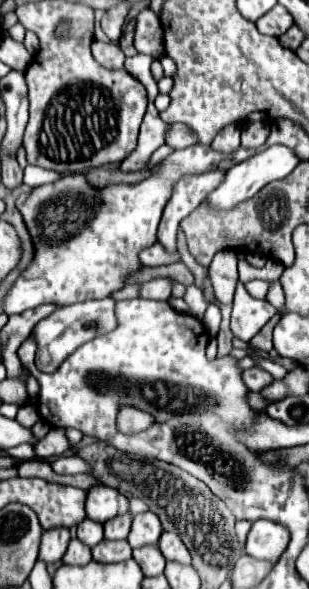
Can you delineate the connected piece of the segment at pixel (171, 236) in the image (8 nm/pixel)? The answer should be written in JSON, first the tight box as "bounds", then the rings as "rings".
{"bounds":[159,168,227,250],"rings":[[[215,168],[211,172],[201,174],[185,174],[173,184],[171,198],[163,210],[163,218],[159,224],[159,244],[167,250],[175,250],[175,236],[179,230],[179,222],[189,216],[223,180],[227,170]]]}

